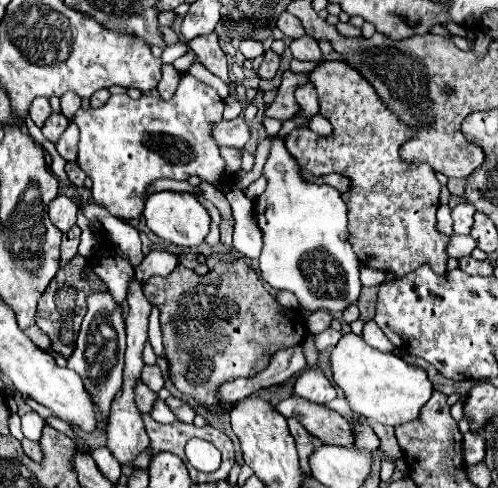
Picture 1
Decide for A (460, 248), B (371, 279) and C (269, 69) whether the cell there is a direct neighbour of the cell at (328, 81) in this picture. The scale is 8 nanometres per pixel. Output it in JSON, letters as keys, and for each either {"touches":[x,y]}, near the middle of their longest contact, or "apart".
{"A":{"touches":[446,248]},"B":{"touches":[374,267]},"C":"apart"}

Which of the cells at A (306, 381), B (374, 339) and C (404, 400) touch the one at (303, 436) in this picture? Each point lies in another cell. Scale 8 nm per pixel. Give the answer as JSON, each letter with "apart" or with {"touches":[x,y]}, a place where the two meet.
{"A":"apart","B":"apart","C":"apart"}

